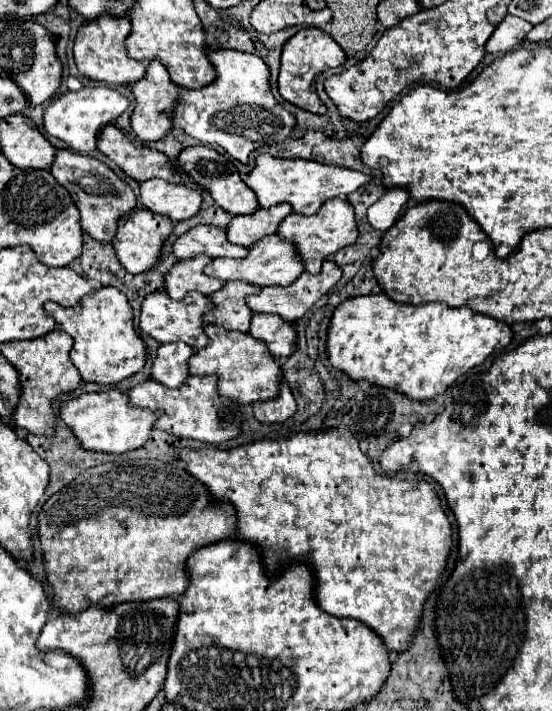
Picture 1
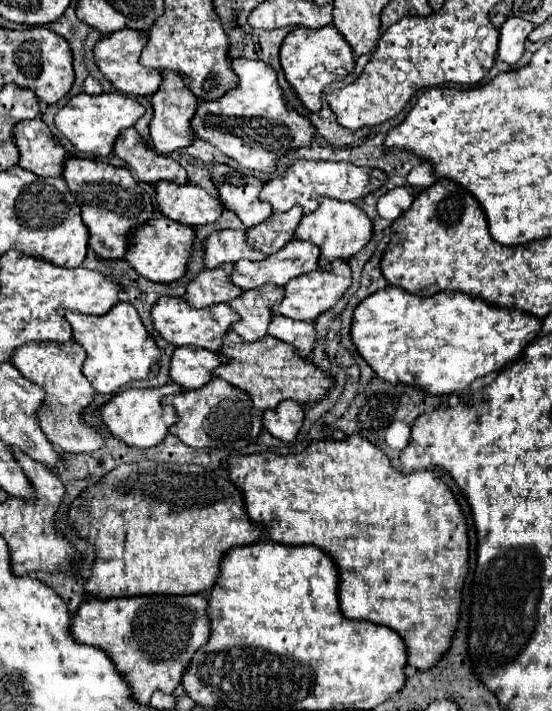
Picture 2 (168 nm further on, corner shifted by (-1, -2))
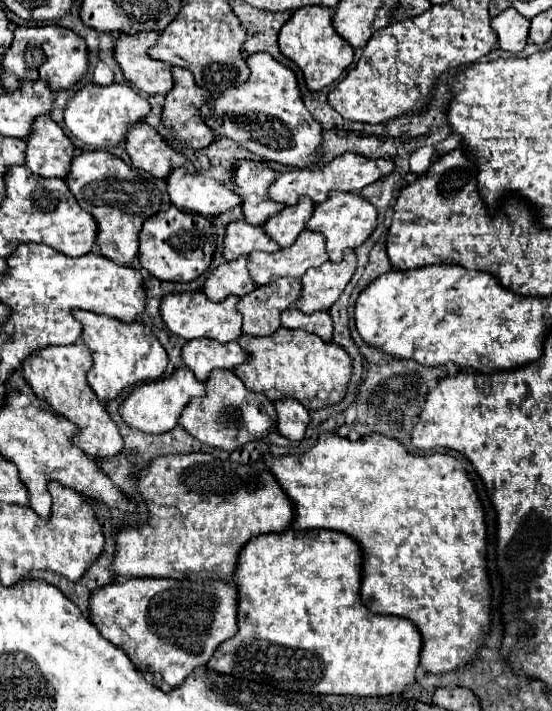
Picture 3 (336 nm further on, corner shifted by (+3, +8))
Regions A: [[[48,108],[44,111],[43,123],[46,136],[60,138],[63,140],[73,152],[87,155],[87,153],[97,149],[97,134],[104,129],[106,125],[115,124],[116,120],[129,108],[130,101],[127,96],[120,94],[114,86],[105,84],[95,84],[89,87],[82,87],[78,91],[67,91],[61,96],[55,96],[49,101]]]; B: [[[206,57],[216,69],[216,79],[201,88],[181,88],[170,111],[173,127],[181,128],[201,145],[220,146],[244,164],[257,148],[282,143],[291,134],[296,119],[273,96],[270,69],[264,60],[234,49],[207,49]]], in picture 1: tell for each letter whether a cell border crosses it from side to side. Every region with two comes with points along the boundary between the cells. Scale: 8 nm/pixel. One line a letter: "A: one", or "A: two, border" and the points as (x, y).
A: one
B: one

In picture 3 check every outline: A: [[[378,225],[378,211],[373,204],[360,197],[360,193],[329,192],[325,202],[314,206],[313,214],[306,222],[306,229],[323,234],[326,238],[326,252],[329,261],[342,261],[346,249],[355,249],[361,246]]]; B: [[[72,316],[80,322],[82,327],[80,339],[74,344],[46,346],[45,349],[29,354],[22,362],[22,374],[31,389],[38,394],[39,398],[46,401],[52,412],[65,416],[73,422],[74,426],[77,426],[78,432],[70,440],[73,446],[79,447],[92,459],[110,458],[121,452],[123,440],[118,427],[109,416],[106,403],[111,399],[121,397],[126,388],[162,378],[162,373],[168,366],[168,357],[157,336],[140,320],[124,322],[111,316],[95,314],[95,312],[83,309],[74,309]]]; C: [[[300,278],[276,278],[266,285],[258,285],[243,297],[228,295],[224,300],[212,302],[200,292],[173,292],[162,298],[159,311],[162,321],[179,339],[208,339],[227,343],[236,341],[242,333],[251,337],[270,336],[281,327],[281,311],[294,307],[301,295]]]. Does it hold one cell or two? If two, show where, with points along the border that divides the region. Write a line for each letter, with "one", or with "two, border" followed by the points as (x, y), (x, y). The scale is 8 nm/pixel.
A: one
B: two, border (79, 340), (86, 345), (92, 357), (92, 363), (85, 374), (86, 381), (105, 403)
C: two, border (240, 297), (235, 306), (241, 314), (242, 332)

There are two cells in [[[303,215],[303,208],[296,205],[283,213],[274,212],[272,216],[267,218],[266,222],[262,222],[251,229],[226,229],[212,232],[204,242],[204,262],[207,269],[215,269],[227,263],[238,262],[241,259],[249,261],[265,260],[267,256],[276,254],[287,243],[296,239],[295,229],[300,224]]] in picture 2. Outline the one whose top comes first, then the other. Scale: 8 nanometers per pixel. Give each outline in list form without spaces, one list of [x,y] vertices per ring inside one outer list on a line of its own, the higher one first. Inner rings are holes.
[[[297,205],[283,213],[274,212],[266,222],[246,229],[246,242],[265,256],[276,254],[287,243],[296,239],[295,229],[303,215],[303,208]]]
[[[226,229],[212,232],[205,239],[204,251],[204,262],[207,269],[215,269],[241,259],[260,261],[267,258],[263,252],[255,250],[246,242],[246,229]]]

